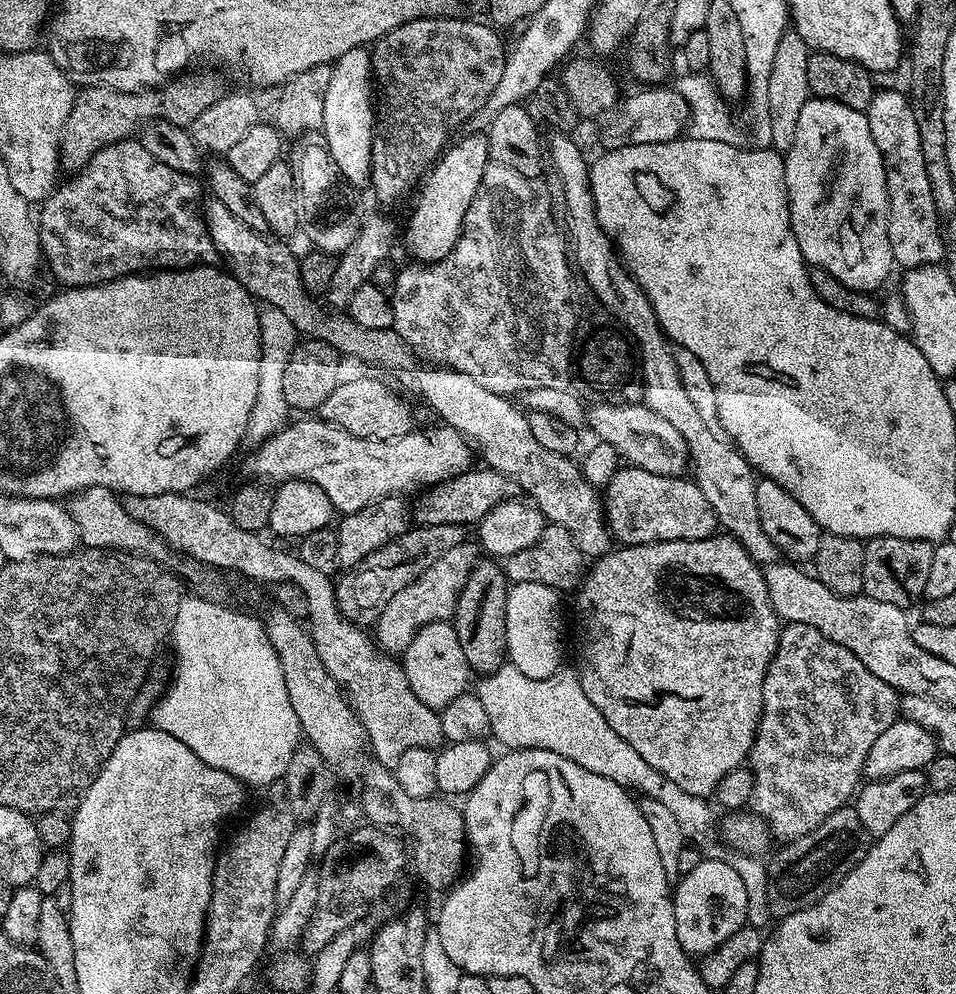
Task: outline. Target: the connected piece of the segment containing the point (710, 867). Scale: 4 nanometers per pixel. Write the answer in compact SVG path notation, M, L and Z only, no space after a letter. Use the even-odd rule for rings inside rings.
M702 858L698 866L690 871L690 874L679 877L678 883L672 892L672 909L676 919L676 937L683 946L685 952L692 958L703 958L709 952L716 951L730 934L734 934L739 928L745 927L748 918L748 899L746 898L746 886L742 886L742 878L738 878L738 870L727 859L708 860Z

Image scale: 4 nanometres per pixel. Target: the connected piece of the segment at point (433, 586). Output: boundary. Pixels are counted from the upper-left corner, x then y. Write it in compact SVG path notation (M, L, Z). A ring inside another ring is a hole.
M465 542L446 550L446 554L442 554L442 558L434 562L434 566L430 566L419 578L410 582L410 586L398 590L398 594L394 594L390 602L386 602L386 606L374 622L375 643L385 653L386 651L403 653L419 628L439 620L448 622L453 619L460 592L468 581L468 575L478 563L478 555L476 556L478 548L475 543L472 544Z

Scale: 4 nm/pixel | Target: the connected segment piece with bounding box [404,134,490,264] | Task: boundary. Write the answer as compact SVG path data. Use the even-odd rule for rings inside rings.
M487 135L464 136L457 144L454 143L449 143L444 148L442 155L431 165L430 171L419 185L420 197L412 208L408 229L404 232L408 252L416 259L413 261L436 264L446 258L450 250L454 250L464 228L466 210L470 210L470 202L482 182L486 166L490 163Z

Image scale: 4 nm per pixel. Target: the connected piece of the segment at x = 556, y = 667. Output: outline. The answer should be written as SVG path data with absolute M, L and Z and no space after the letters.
M522 582L512 584L506 598L506 642L508 643L507 659L526 678L541 680L550 678L555 672L561 671L560 659L564 656L564 636L560 633L560 600L561 593L555 588L539 584L538 582Z

